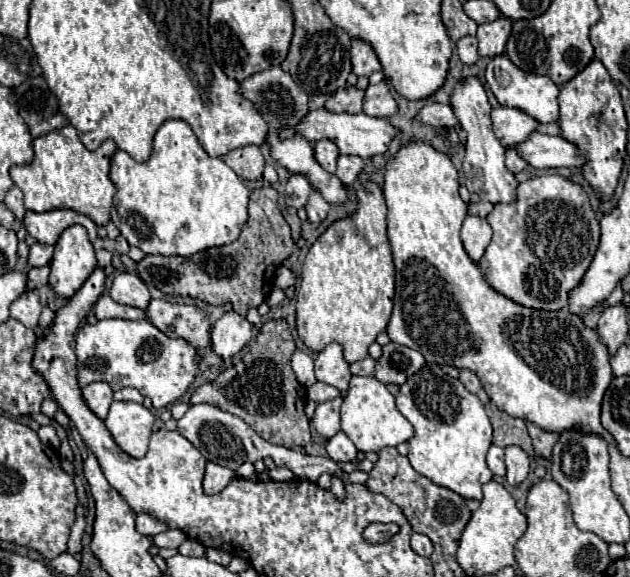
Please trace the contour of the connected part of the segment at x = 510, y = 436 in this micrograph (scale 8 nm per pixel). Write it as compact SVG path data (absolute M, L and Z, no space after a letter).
M494 402L486 404L486 414L488 414L492 428L494 428L492 442L496 446L506 448L510 444L518 444L530 456L534 456L534 450L530 446L530 436L528 436L528 430L526 430L526 422L522 422L520 418L510 418L508 414L502 414L502 410L498 410L494 406Z

